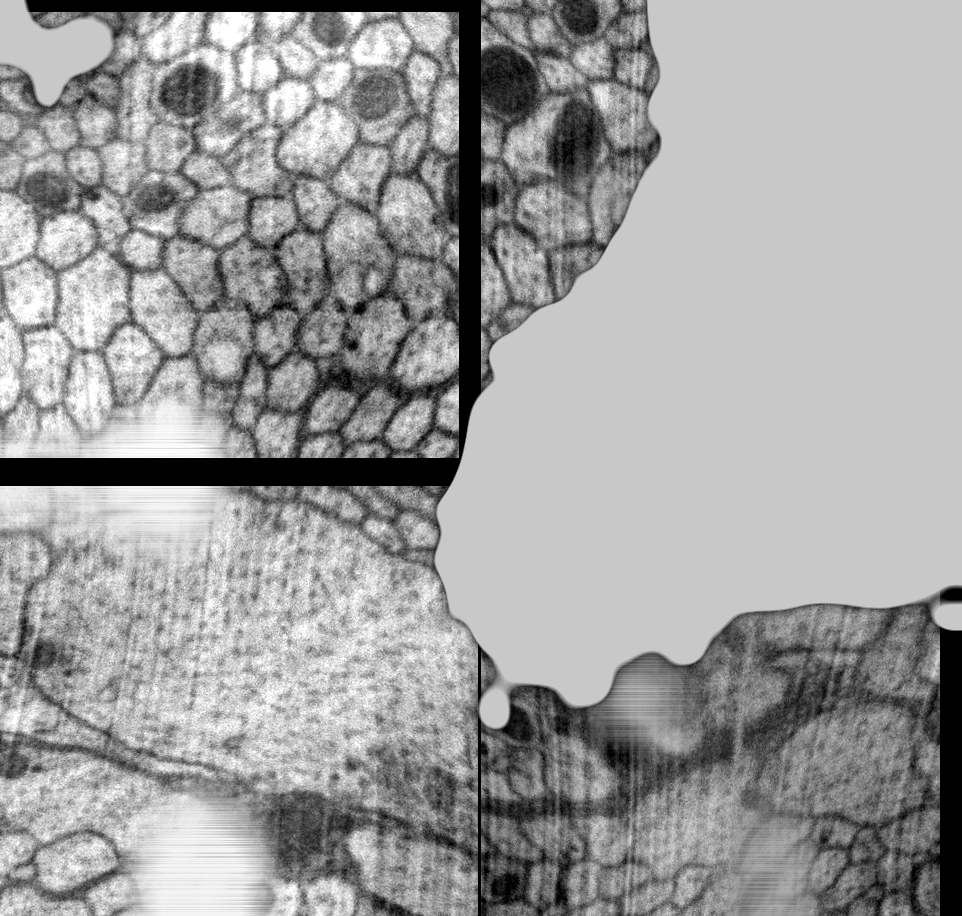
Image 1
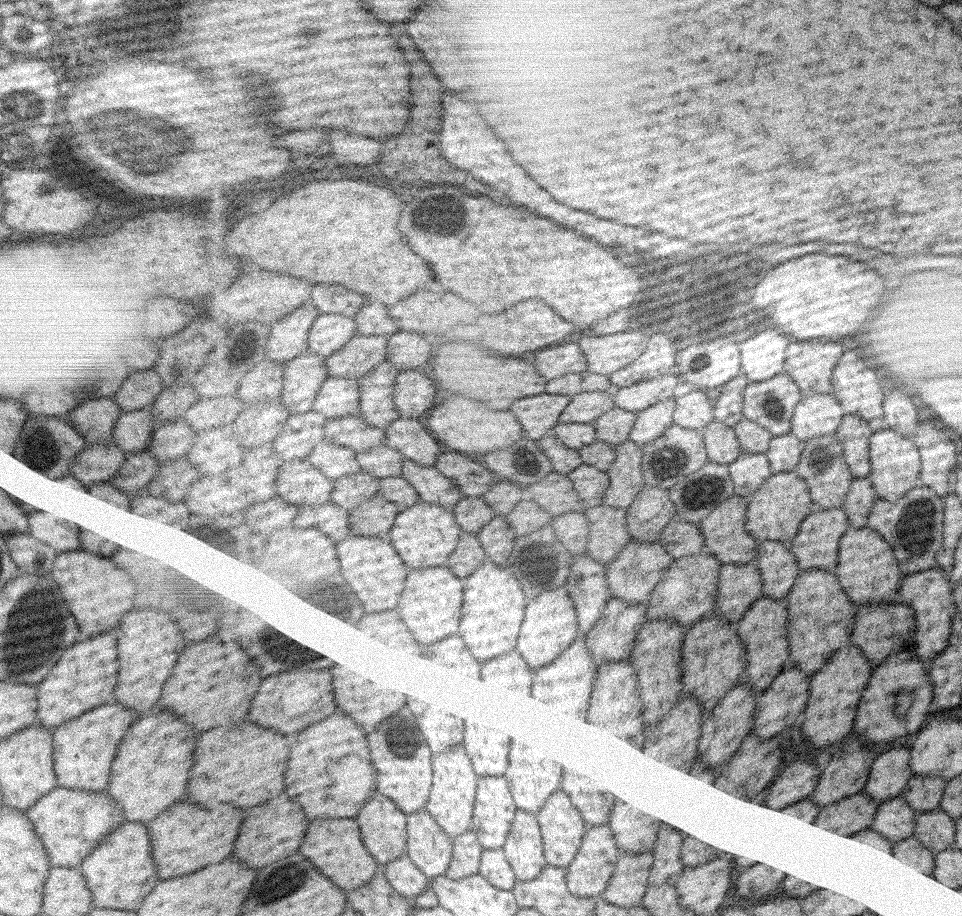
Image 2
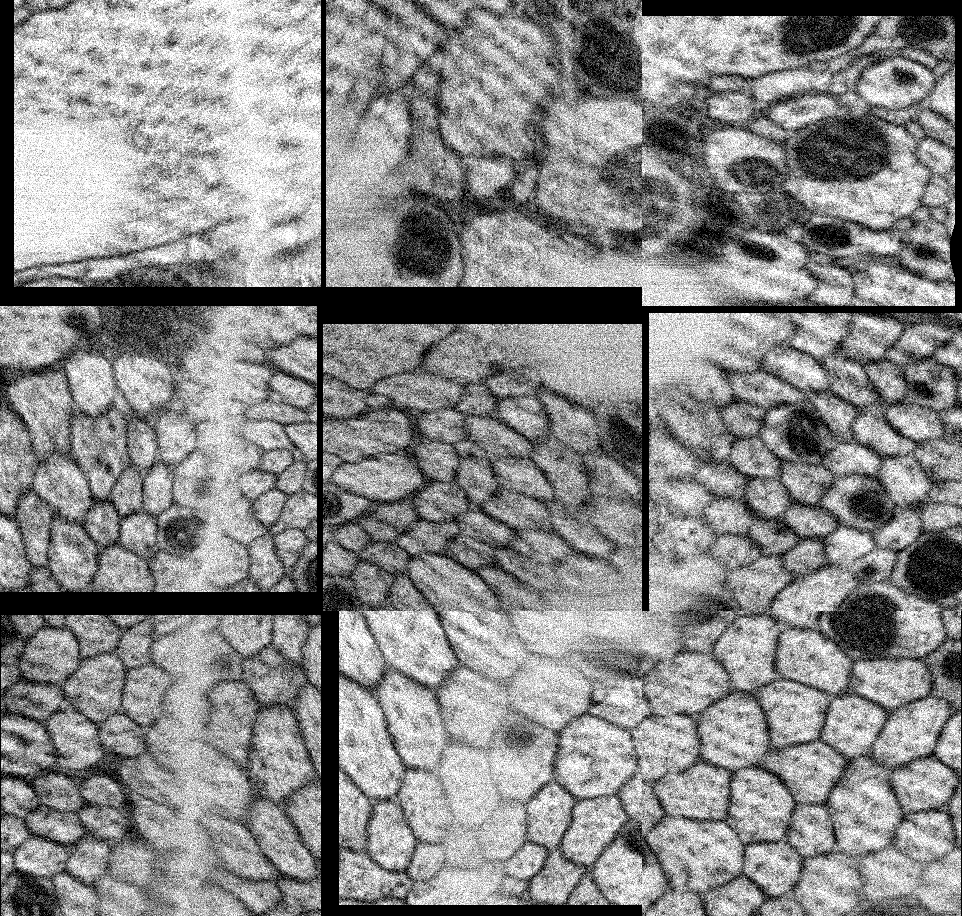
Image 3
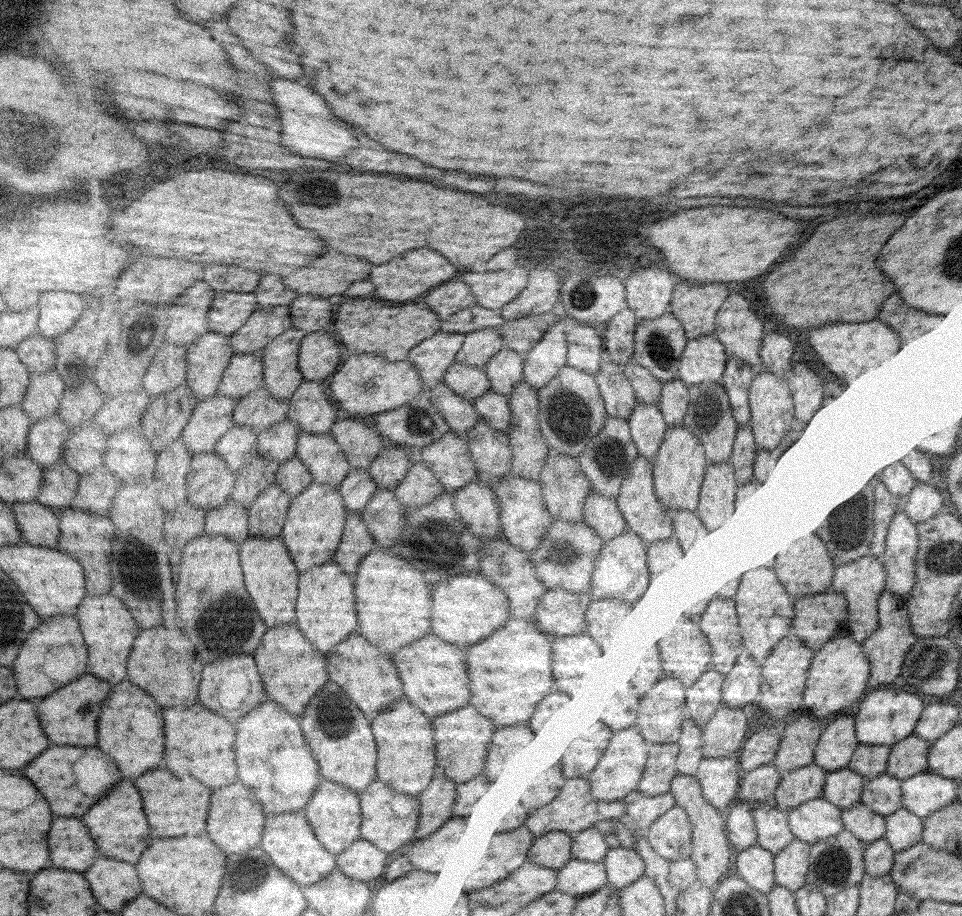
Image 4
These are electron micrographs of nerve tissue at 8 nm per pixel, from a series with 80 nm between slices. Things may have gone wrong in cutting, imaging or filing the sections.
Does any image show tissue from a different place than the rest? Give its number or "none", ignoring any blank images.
none

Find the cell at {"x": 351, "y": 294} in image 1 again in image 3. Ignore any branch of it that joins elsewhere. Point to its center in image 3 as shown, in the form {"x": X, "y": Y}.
{"x": 91, "y": 688}

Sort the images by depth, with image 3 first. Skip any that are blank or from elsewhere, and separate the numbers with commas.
3, 2, 4, 1

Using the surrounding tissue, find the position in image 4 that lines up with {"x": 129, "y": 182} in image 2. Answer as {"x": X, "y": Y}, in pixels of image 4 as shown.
{"x": 20, "y": 181}

